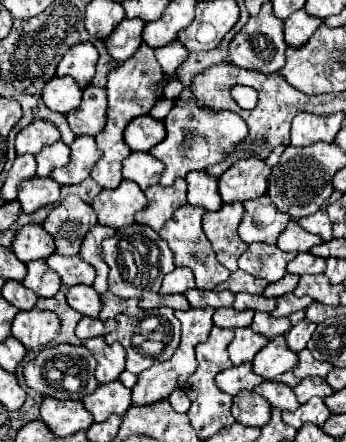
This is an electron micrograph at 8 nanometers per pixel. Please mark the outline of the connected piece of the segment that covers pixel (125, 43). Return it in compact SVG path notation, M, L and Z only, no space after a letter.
M123 19L105 39L105 47L115 61L127 61L137 51L141 45L143 25L141 19Z

